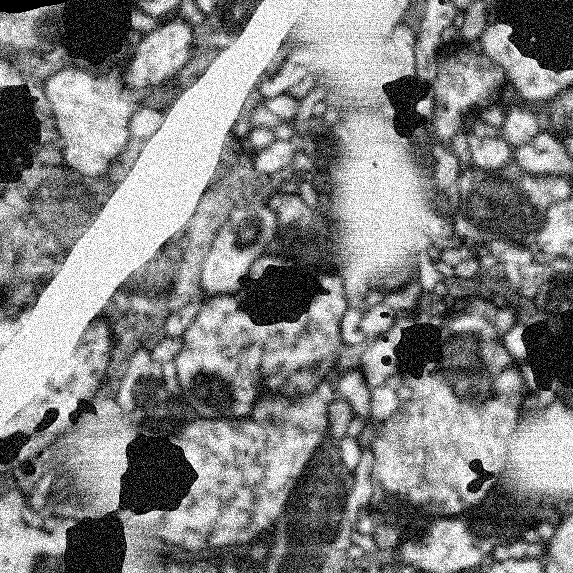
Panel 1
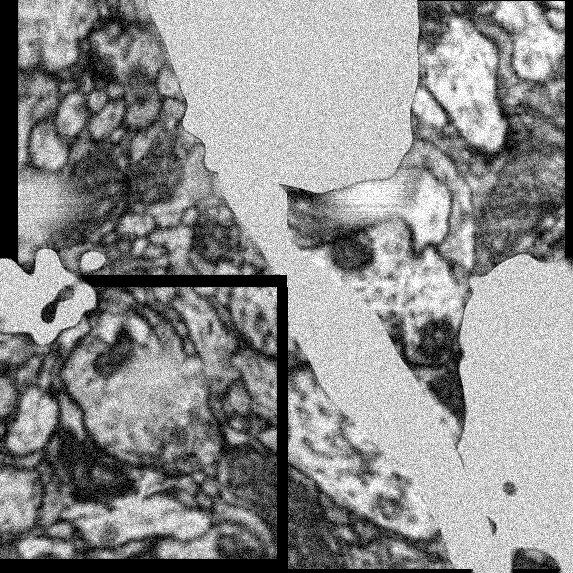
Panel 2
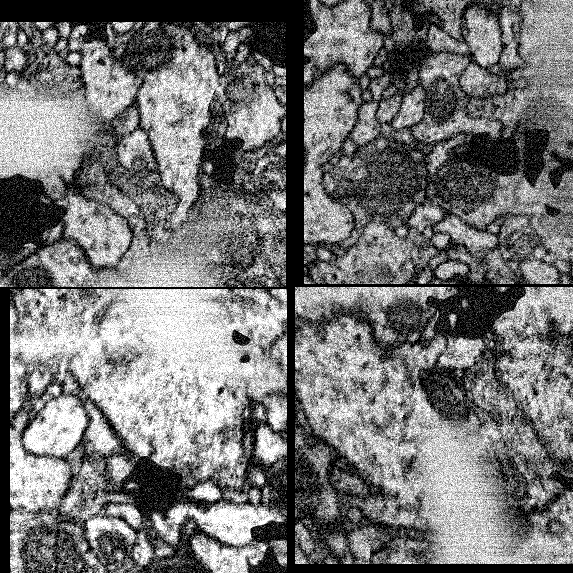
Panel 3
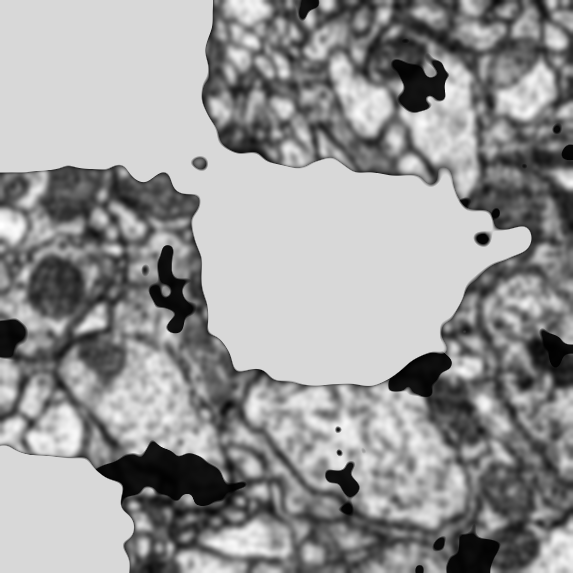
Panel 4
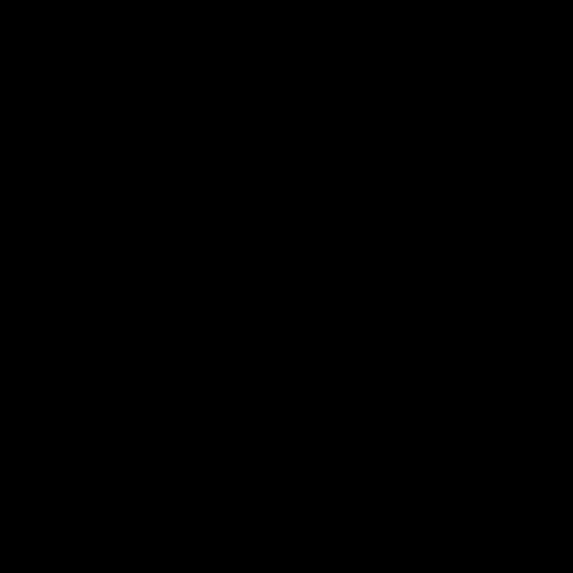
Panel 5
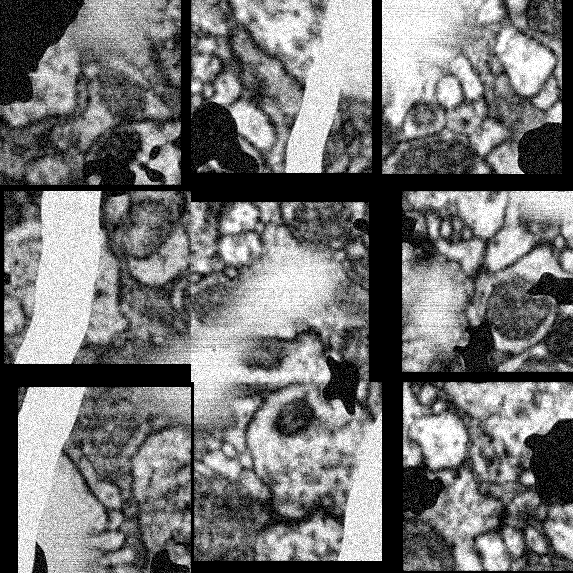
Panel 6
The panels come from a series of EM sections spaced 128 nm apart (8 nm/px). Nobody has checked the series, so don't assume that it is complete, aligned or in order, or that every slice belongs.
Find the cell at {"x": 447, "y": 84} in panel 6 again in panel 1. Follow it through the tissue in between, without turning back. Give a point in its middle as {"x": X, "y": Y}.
{"x": 274, "y": 159}

